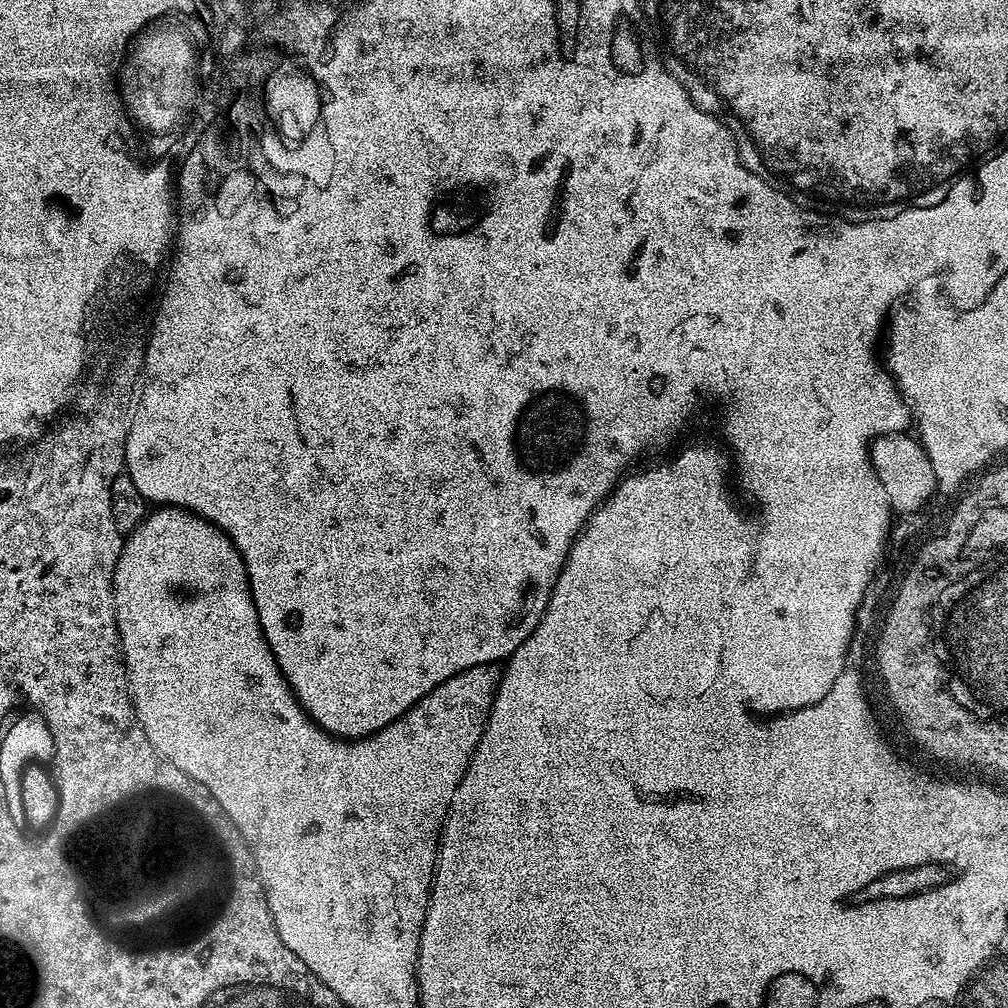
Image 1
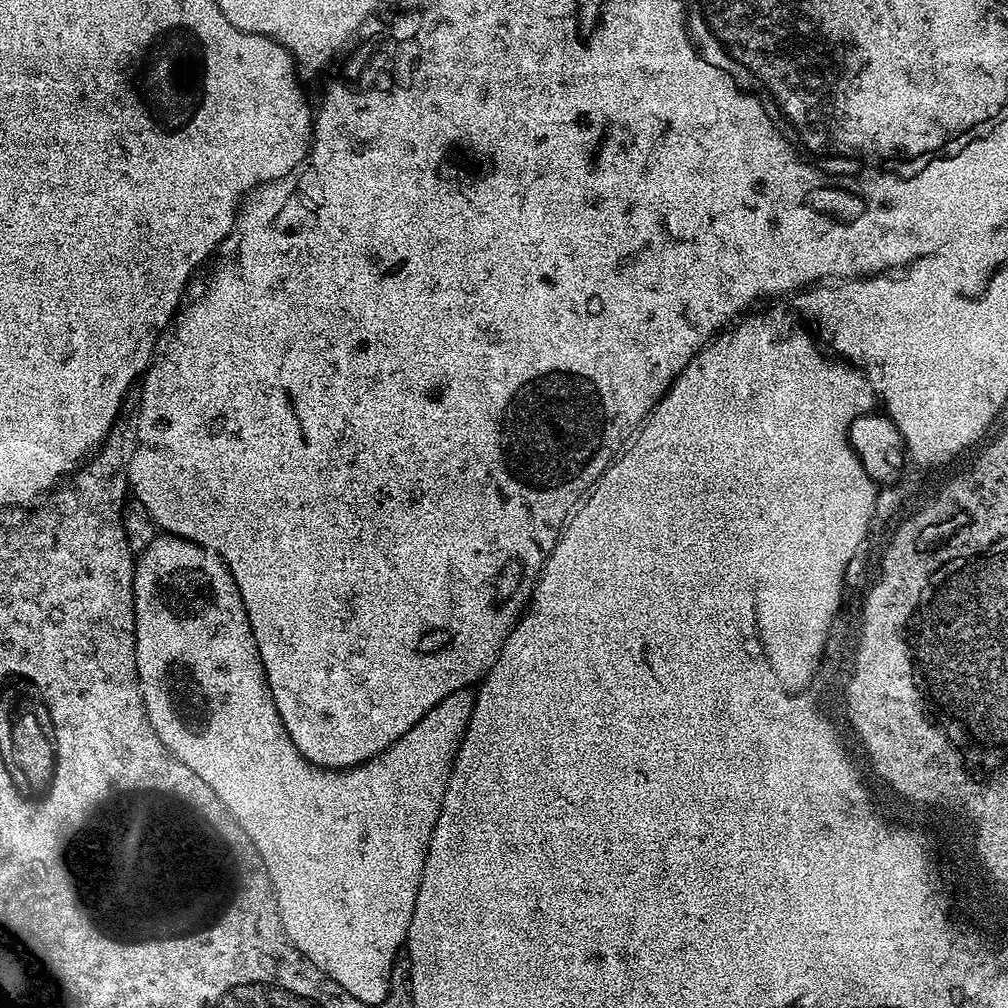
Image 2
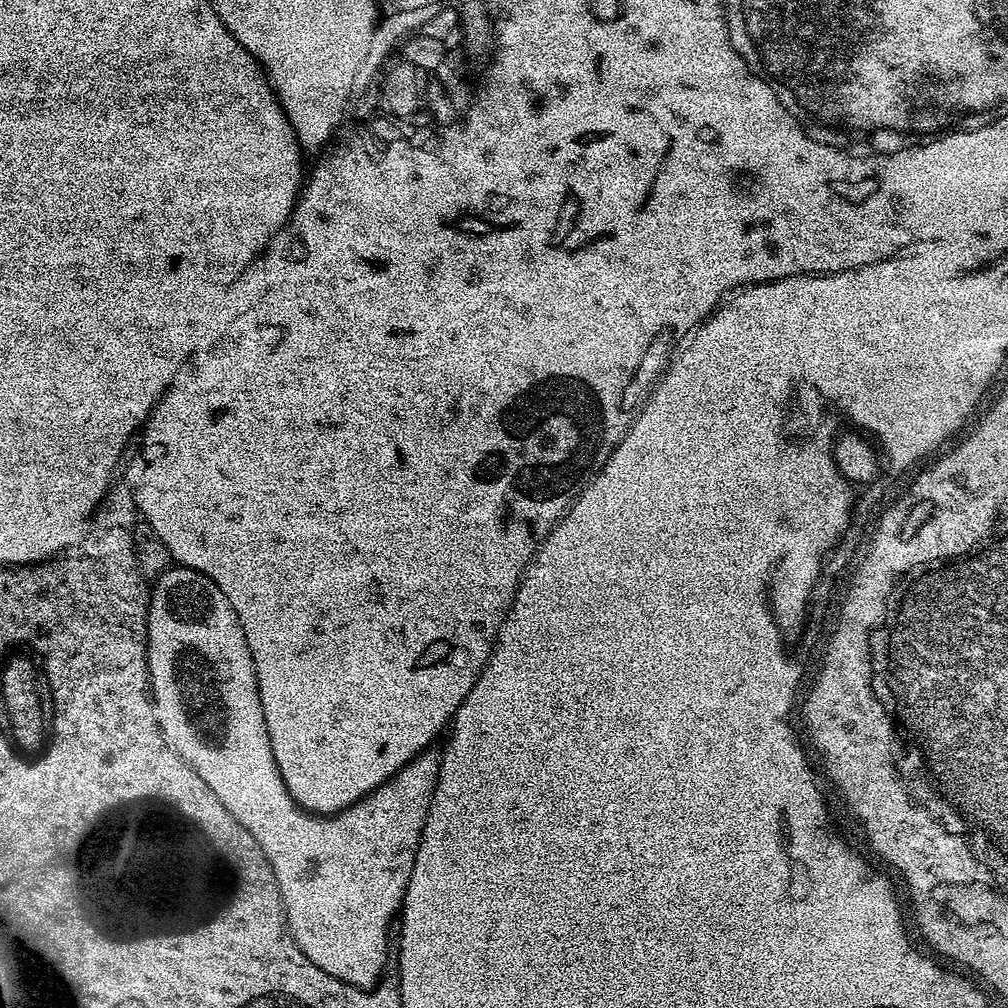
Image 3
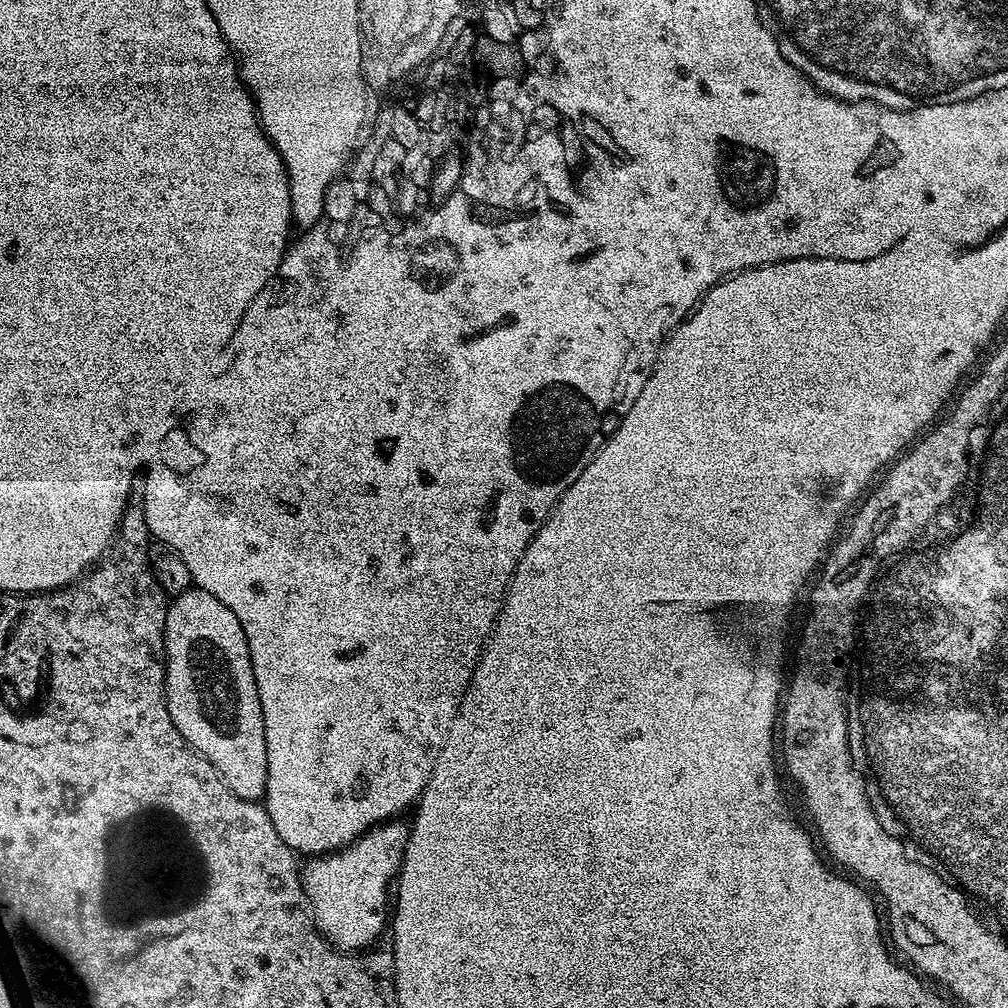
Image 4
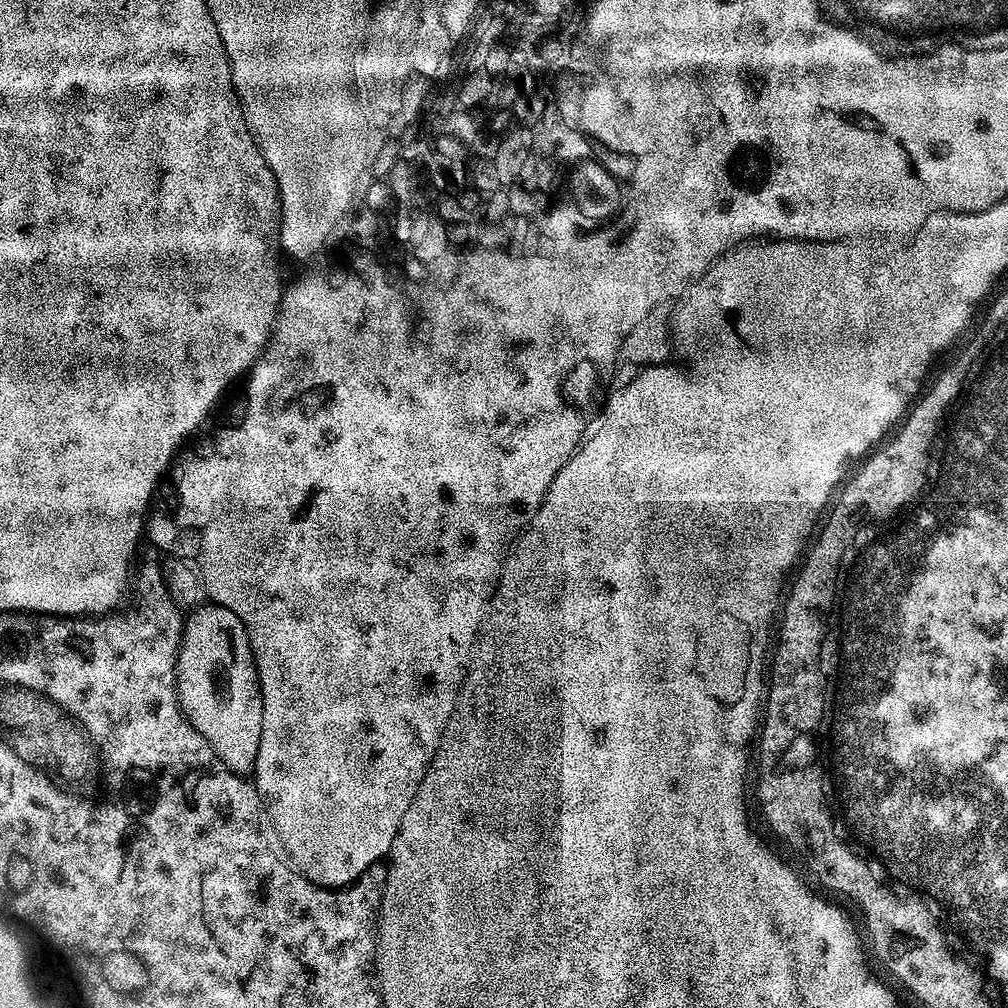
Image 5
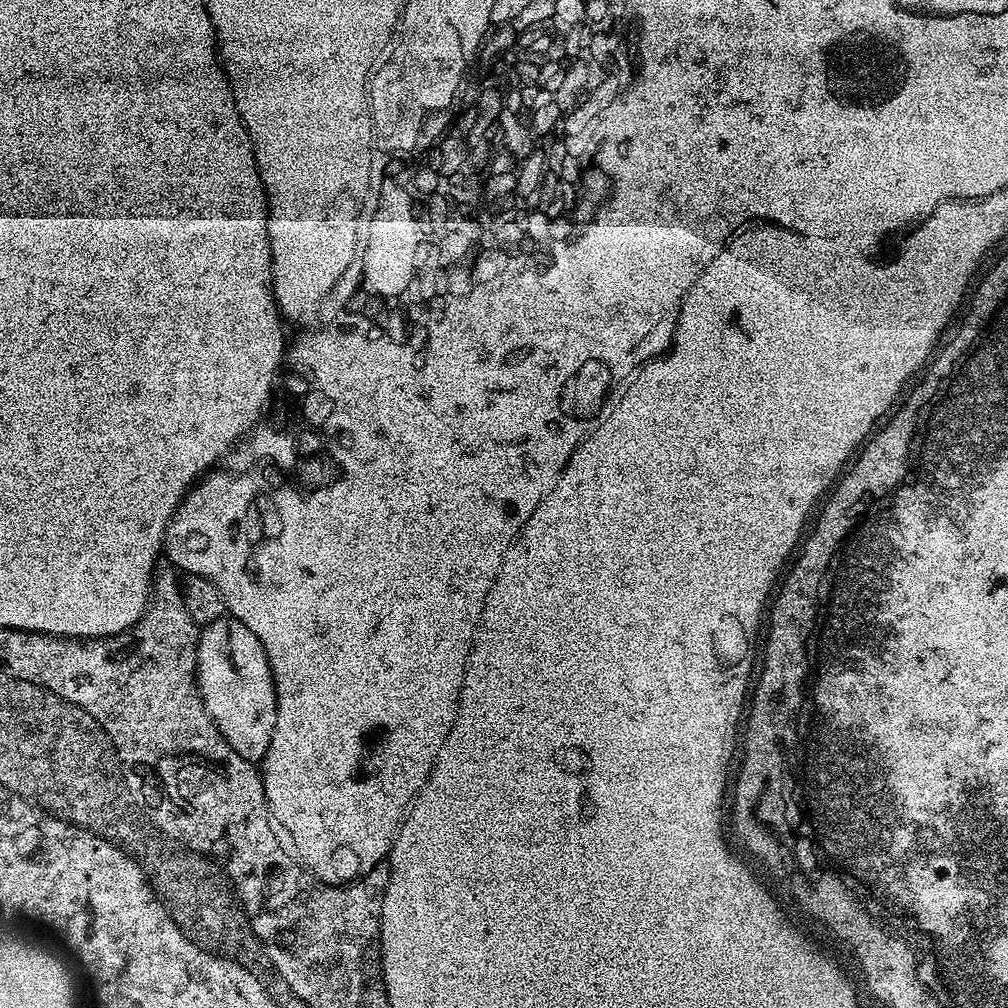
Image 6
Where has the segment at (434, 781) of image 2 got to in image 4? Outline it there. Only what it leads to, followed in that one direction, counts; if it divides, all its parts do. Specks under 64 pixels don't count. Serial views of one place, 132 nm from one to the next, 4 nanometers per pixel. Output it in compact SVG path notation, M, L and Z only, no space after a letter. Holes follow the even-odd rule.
M188 587L171 597L164 623L164 701L170 722L199 756L220 773L228 789L243 800L259 801L264 795L266 766L266 730L262 718L262 702L254 682L254 666L250 662L250 646L242 630L242 622L234 613L206 590ZM396 818L381 822L340 851L313 856L303 861L304 869L302 866L298 875L300 886L304 890L304 899L310 909L310 919L315 931L319 932L333 948L364 950L367 944L372 944L379 938L383 928L385 931L390 920L390 889L397 879L408 841L409 825L399 824L400 822Z

